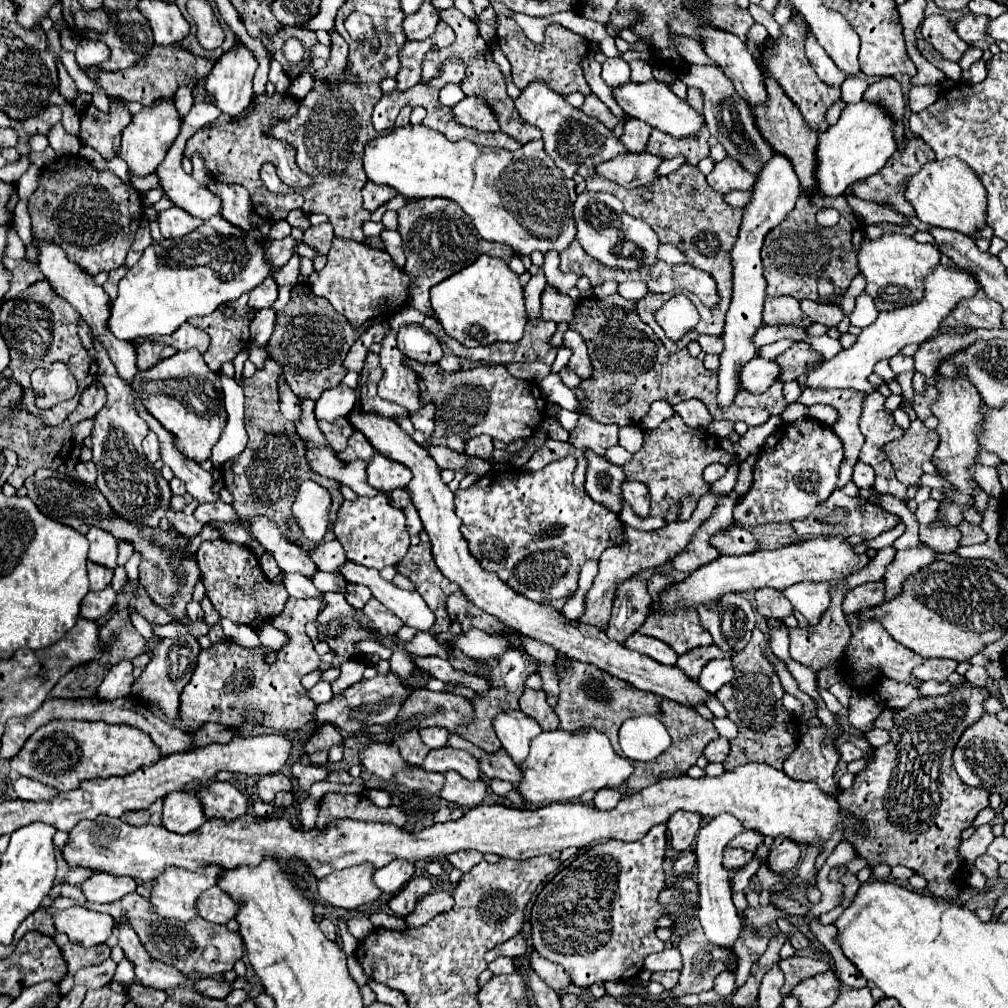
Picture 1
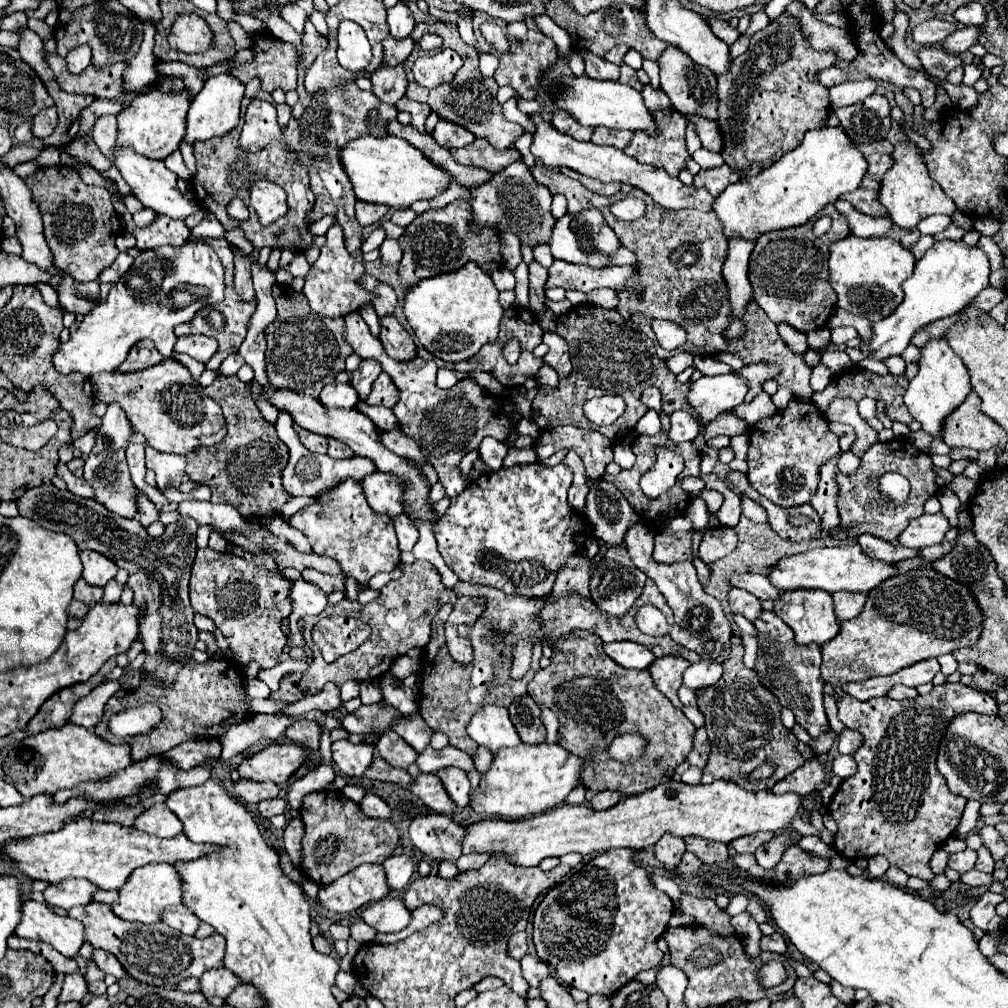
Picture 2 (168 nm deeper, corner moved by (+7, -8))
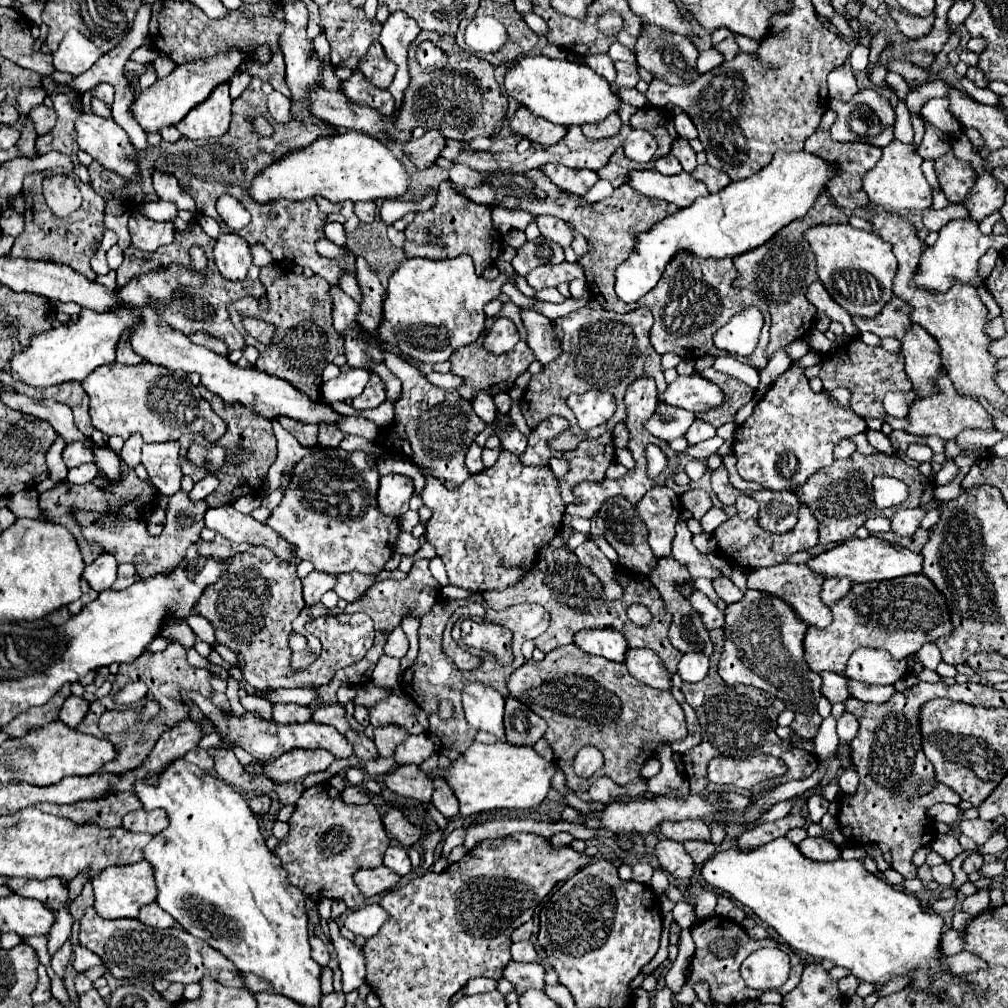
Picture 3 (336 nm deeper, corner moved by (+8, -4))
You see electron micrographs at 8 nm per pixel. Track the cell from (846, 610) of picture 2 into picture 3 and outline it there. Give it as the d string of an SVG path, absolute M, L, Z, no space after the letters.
M825 578L819 598L823 604L831 606L831 604L835 604L835 600L839 600L839 596L845 596L849 592L849 588L851 588L851 580L847 580L847 578Z

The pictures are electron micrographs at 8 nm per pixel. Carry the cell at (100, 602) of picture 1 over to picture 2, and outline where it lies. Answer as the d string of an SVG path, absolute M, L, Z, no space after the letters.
M74 600L74 602L70 604L70 620L68 620L68 630L78 628L78 626L80 626L80 620L88 614L88 610L90 610L90 604L82 604L82 602Z

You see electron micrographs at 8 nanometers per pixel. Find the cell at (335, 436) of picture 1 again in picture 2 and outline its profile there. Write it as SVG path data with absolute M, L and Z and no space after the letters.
M296 424L296 432L300 434L300 442L304 442L304 446L310 450L310 452L316 452L316 454L326 454L328 452L328 438L326 436L320 436L320 434L314 434L306 428L300 428Z

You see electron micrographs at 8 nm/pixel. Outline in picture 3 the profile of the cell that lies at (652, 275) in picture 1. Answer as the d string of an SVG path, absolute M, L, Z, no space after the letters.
M543 264L537 266L531 274L527 274L527 282L533 290L543 290L549 286L557 286L561 282L571 282L575 278L585 278L585 272L581 264Z

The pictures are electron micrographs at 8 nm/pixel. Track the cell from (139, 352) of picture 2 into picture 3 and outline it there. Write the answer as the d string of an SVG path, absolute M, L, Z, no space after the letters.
M127 330L123 332L123 336L121 336L119 342L117 342L117 358L115 358L115 362L127 364L127 366L133 366L133 364L143 362L143 358L133 352L133 348L131 348L131 344L129 344L129 332L127 332Z

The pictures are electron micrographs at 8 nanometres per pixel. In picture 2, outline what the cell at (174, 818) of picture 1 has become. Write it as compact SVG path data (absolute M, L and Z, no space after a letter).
M156 802L152 804L152 808L136 818L134 828L158 838L174 838L182 832L182 822L164 802Z

